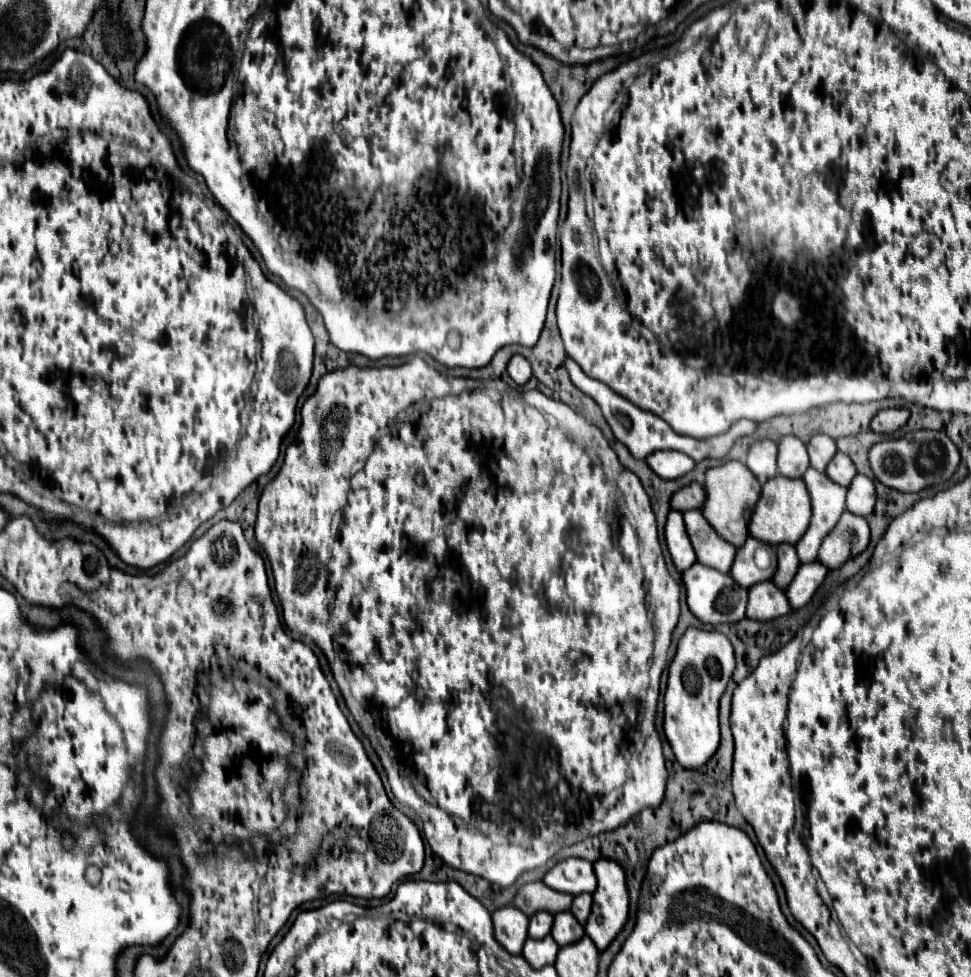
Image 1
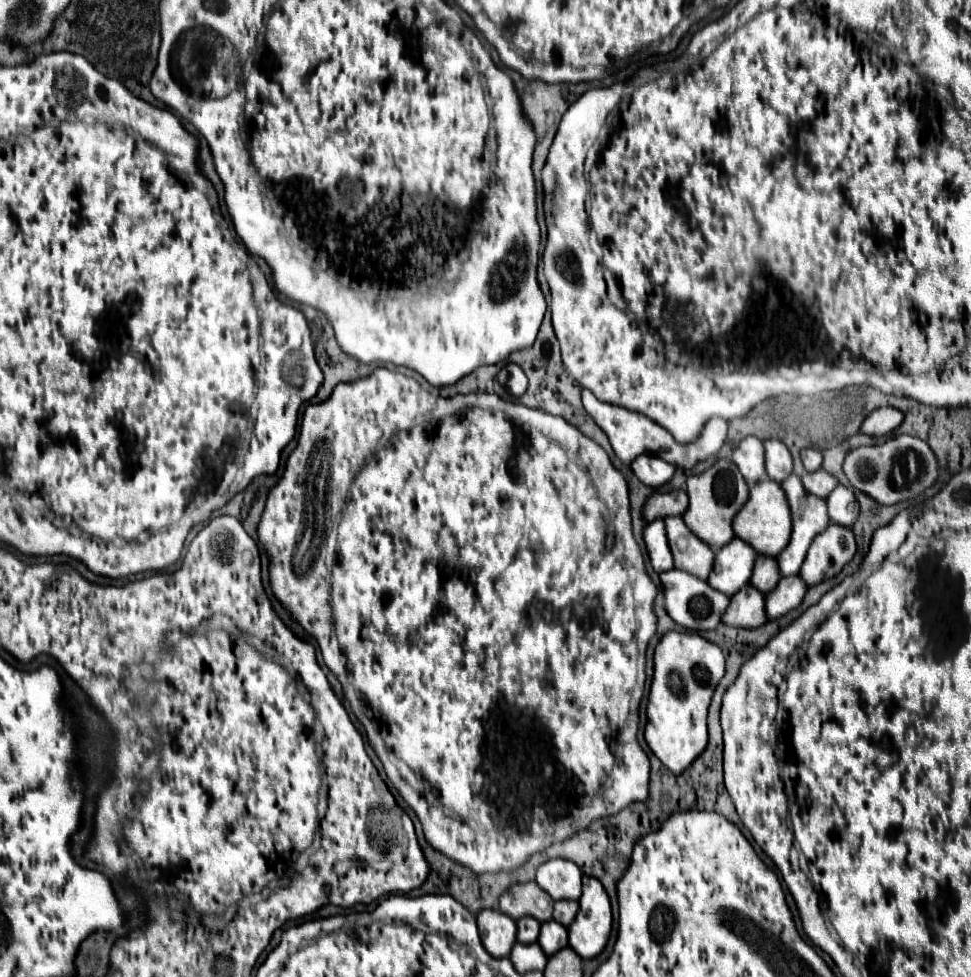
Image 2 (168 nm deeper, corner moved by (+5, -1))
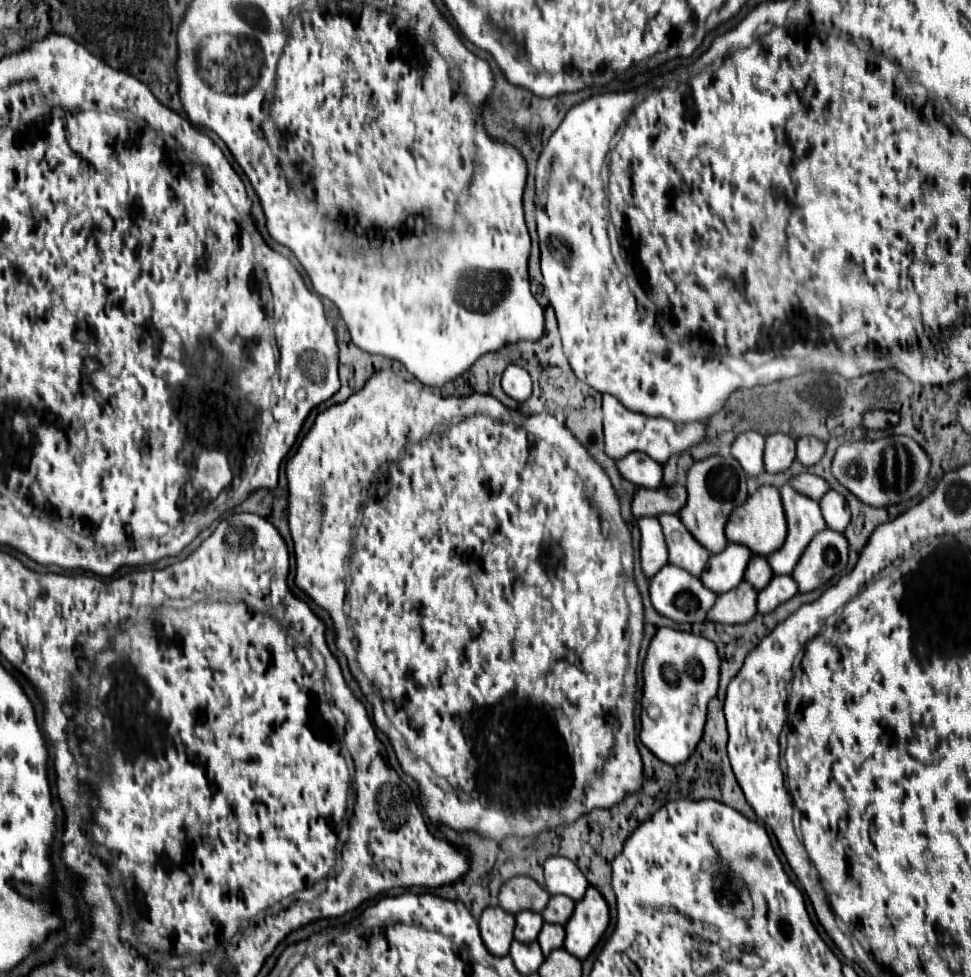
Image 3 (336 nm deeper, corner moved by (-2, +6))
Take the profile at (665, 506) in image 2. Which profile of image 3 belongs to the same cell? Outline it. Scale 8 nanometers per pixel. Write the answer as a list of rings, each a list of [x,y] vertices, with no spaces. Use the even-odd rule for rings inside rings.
[[[682,484],[660,486],[656,490],[638,488],[632,502],[632,514],[634,518],[660,516],[664,512],[678,514],[686,504],[686,498],[688,498],[688,492],[686,492],[686,486]]]

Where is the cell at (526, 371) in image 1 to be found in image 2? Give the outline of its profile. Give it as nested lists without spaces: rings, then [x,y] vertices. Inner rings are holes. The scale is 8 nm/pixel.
[[[507,363],[507,365],[499,371],[497,381],[499,381],[505,389],[509,389],[509,393],[515,395],[515,397],[521,397],[521,395],[527,391],[527,377],[525,377],[525,373],[523,373],[515,363]]]

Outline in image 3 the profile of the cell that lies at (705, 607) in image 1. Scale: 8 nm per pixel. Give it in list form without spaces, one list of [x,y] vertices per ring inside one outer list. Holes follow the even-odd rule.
[[[664,566],[650,582],[650,600],[652,606],[666,618],[672,618],[674,622],[706,622],[708,620],[708,612],[714,606],[718,594],[714,594],[710,588],[702,586],[700,578],[694,578],[692,574],[686,574],[686,570],[678,568],[678,566]]]

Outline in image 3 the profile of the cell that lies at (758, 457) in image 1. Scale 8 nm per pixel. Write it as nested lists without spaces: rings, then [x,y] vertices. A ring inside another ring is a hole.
[[[742,432],[732,444],[732,456],[742,464],[748,476],[764,472],[764,440],[760,432]]]

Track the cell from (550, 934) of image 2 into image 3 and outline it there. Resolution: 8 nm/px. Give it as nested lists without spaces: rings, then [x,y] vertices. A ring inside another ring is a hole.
[[[544,924],[542,930],[540,930],[540,934],[538,934],[538,944],[540,944],[544,956],[548,956],[556,948],[562,948],[564,946],[564,938],[566,938],[564,926]]]

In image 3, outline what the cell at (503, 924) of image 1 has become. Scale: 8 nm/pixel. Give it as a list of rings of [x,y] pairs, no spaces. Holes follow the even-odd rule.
[[[490,906],[482,912],[480,934],[490,954],[496,954],[496,956],[508,954],[510,944],[514,940],[514,926],[516,926],[514,914],[502,910],[500,906],[496,908]]]

